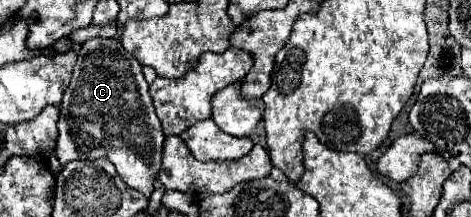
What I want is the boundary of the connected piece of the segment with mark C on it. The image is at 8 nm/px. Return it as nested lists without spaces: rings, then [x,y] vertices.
[[[92,38],[84,42],[78,52],[78,60],[74,66],[72,82],[64,92],[60,104],[60,120],[58,120],[58,142],[56,142],[56,156],[64,166],[70,160],[98,160],[108,158],[114,166],[118,176],[124,180],[126,186],[142,192],[146,198],[152,196],[158,172],[162,166],[162,150],[164,150],[164,130],[160,120],[154,112],[152,98],[148,94],[148,82],[144,80],[142,66],[128,54],[122,44],[114,38]]]

